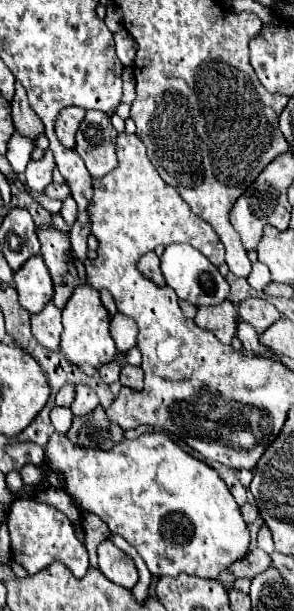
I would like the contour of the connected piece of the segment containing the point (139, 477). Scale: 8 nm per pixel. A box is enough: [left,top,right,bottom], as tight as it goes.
[44,432,250,578]

